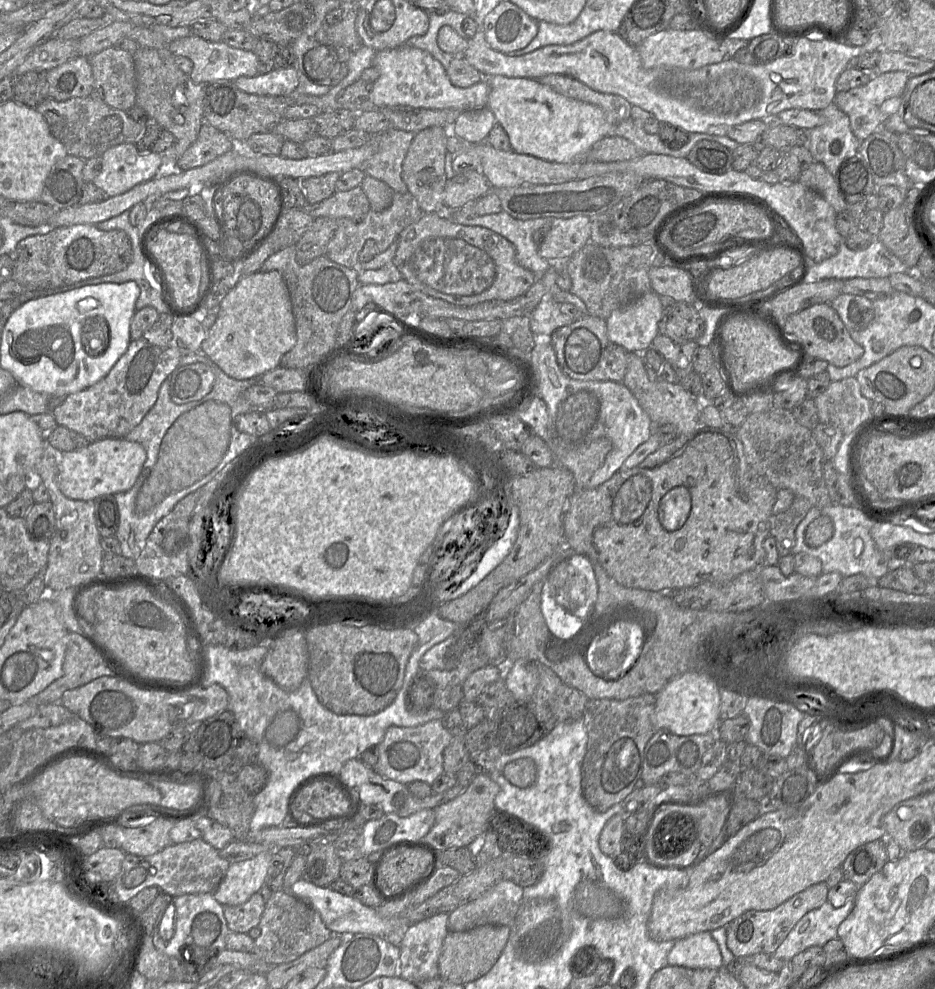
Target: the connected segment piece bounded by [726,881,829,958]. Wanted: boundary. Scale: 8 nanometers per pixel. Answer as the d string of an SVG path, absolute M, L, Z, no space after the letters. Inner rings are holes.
M827 883L814 884L792 896L772 910L747 911L726 925L727 946L736 958L749 958L758 953L774 954L798 921L808 912L827 901Z

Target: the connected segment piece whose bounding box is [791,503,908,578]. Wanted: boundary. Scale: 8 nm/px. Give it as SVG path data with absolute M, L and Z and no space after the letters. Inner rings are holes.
M830 503L824 508L812 506L795 531L795 544L791 554L806 553L821 561L822 572L838 572L843 577L855 574L864 574L867 577L881 578L888 571L894 571L901 566L908 565L907 558L899 559L893 556L893 550L879 550L871 537L871 528L874 522L869 520L863 511L855 506L843 506ZM826 515L831 518L834 533L832 537L818 547L809 547L805 542L807 526L818 516Z

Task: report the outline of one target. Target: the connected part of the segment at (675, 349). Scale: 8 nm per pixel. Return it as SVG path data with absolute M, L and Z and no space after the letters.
M658 333L651 347L672 366L680 383L681 379L693 371L693 354L698 346L696 341L675 343L670 338Z

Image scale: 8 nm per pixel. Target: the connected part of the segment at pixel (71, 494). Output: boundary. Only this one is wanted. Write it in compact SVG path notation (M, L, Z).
M105 438L90 442L86 447L59 453L58 487L72 500L94 500L129 490L136 482L146 461L146 451L136 442L125 438Z

